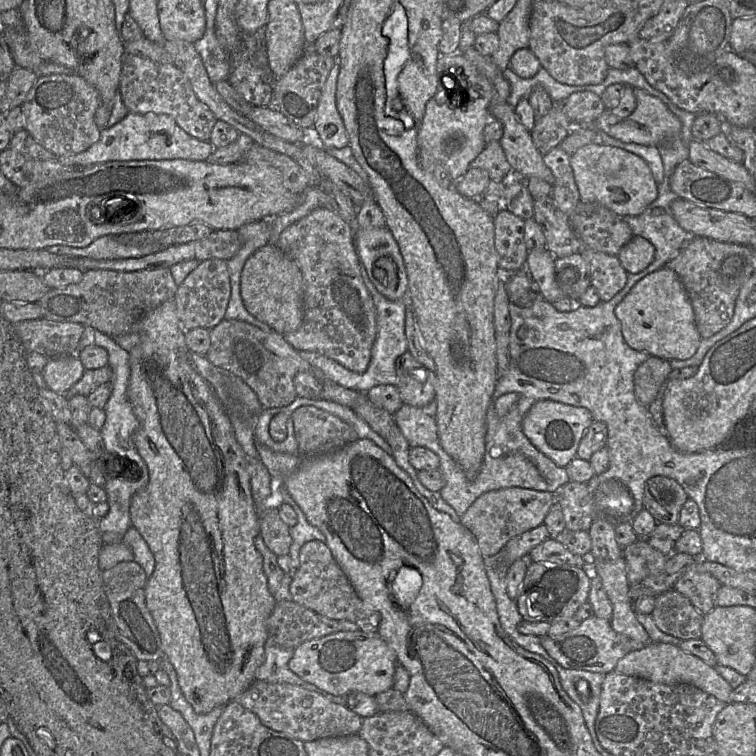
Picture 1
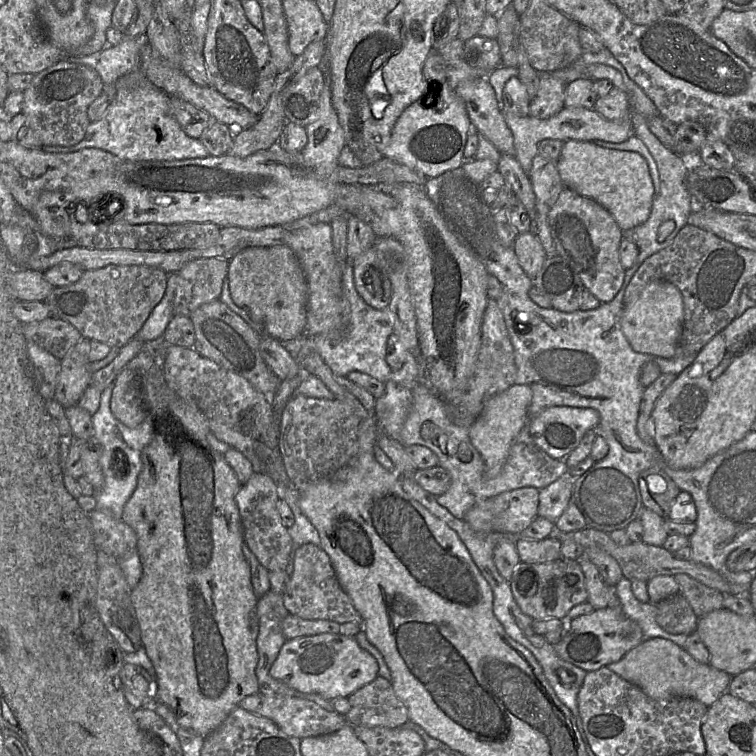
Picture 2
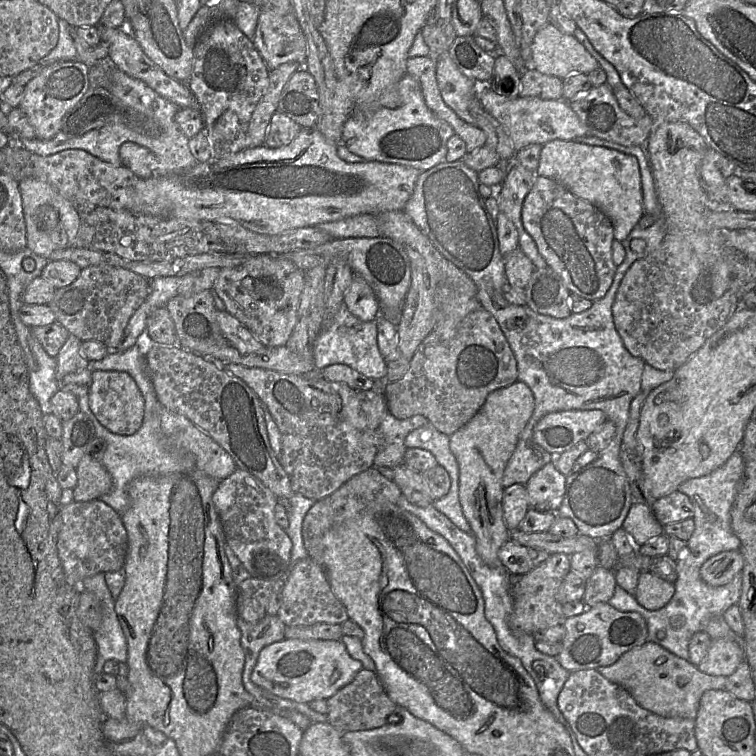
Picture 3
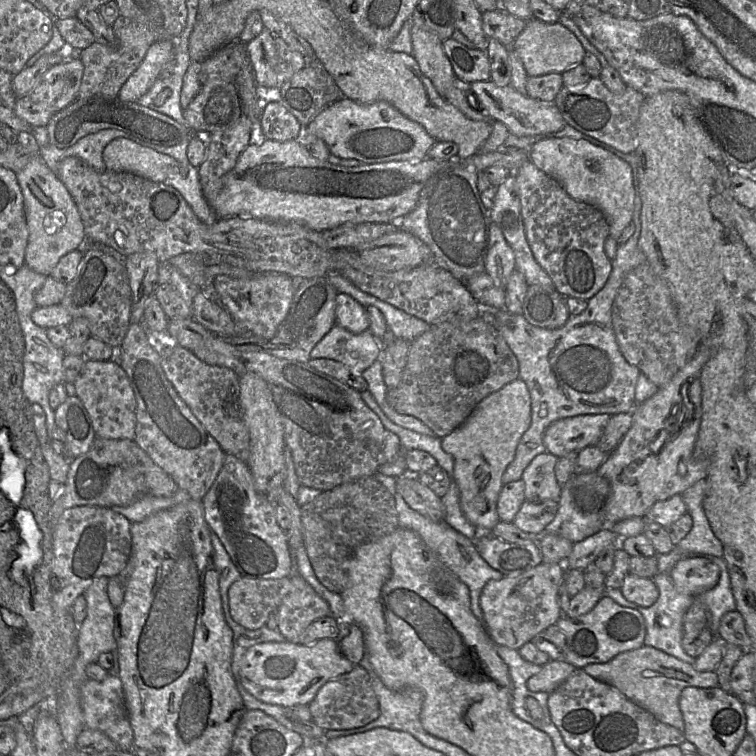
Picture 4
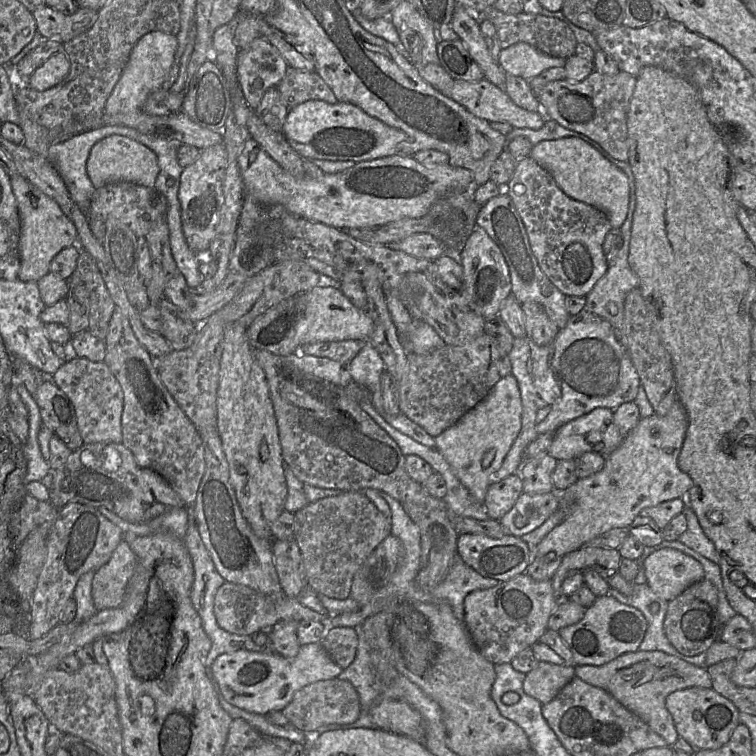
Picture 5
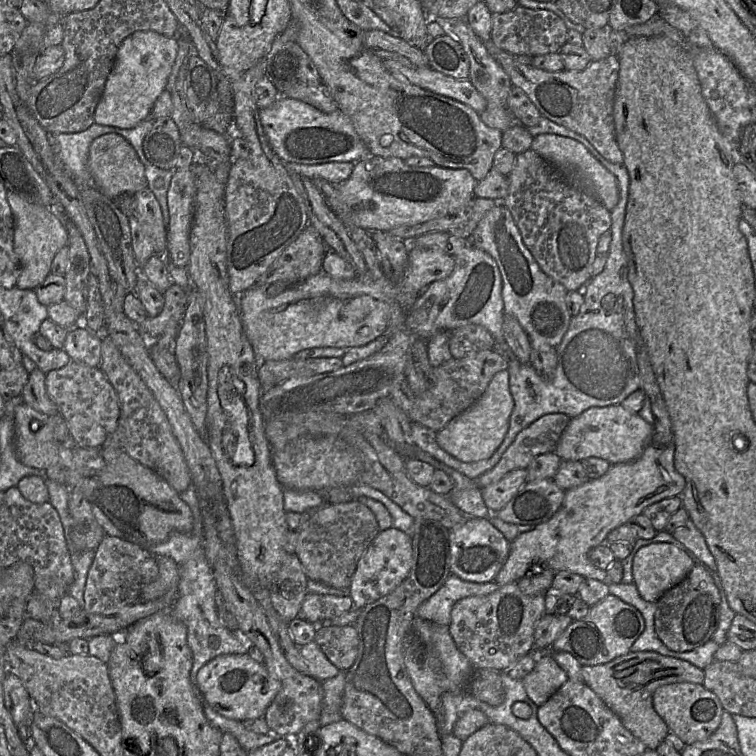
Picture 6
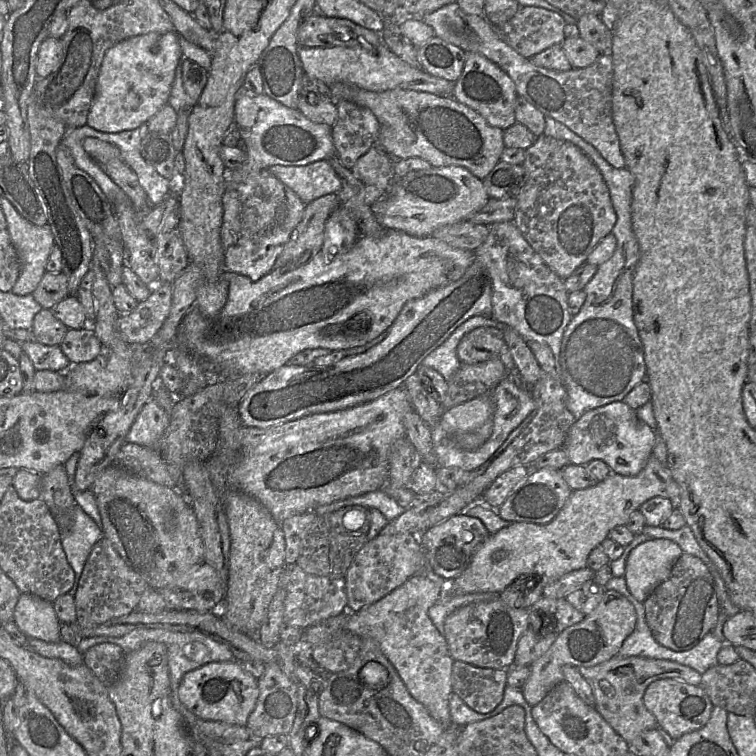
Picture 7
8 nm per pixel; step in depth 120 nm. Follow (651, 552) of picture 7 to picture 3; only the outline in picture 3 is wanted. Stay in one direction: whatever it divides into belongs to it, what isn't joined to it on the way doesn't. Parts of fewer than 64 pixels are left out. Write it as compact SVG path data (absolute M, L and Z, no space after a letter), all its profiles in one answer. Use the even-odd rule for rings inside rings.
M739 549L720 552L703 563L700 576L710 586L722 586L740 573L743 565L744 558Z

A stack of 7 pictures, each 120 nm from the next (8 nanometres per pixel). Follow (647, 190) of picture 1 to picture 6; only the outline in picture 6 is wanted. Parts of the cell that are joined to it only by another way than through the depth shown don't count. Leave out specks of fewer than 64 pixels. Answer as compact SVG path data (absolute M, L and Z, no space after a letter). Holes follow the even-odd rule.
M541 134L534 137L530 150L533 150L554 165L573 169L573 184L595 196L609 211L612 211L616 206L619 200L619 188L616 177L580 142L556 134Z

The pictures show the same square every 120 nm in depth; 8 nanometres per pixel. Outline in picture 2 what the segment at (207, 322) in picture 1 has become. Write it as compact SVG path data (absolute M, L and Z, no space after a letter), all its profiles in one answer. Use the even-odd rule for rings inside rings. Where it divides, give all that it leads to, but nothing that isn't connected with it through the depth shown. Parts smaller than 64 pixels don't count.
M217 257L195 259L187 263L179 272L168 273L167 286L161 301L154 307L145 324L137 334L143 342L162 338L173 315L188 317L205 303L218 300L227 277L229 260Z

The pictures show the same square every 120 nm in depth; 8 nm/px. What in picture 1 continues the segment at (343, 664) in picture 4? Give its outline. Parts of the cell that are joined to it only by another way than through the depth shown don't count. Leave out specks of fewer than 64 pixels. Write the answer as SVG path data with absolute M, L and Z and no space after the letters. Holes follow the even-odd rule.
M338 631L303 642L293 650L288 666L301 679L337 697L352 692L375 696L393 687L398 665L395 651L376 632Z

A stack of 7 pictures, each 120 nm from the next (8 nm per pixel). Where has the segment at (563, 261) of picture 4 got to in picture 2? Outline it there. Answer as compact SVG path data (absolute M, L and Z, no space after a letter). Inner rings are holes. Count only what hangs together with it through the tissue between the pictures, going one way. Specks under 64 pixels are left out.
M564 187L547 221L557 255L572 264L586 290L601 303L610 302L620 291L625 276L619 258L623 234L611 213L596 201Z

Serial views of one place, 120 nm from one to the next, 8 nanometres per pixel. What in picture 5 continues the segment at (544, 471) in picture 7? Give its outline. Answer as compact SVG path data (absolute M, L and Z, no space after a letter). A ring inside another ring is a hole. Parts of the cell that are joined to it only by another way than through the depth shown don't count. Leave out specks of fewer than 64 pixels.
M556 491L544 494L523 492L499 523L510 535L522 537L541 526L558 508L559 494Z

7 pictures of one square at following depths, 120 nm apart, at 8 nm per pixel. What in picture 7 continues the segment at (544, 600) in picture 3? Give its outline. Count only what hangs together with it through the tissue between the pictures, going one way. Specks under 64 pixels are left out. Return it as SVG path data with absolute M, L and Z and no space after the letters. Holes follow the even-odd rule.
M500 599L462 606L445 620L444 637L454 660L463 661L482 668L508 669L514 664L518 640L529 629L529 611L507 606Z

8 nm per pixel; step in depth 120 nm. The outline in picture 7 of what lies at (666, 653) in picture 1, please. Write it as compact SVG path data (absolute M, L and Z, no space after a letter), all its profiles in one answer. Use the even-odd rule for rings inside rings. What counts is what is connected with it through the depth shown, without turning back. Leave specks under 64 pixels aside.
M615 656L601 664L578 669L592 686L595 698L594 707L628 743L643 731L658 727L656 718L648 711L643 702L644 693L650 683L662 678L674 678L691 685L701 684L701 674L695 669L664 659Z

